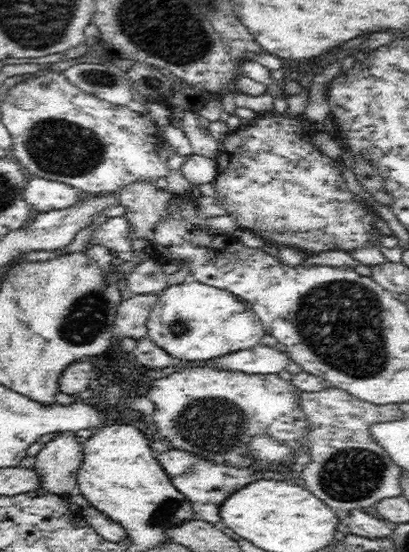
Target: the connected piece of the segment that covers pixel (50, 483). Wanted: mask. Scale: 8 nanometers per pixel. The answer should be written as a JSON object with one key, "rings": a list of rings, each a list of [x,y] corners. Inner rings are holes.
{"rings":[[[76,431],[58,433],[35,456],[33,469],[38,473],[41,488],[50,494],[68,496],[78,489],[77,474],[84,460],[84,451],[83,440],[76,434]]]}

